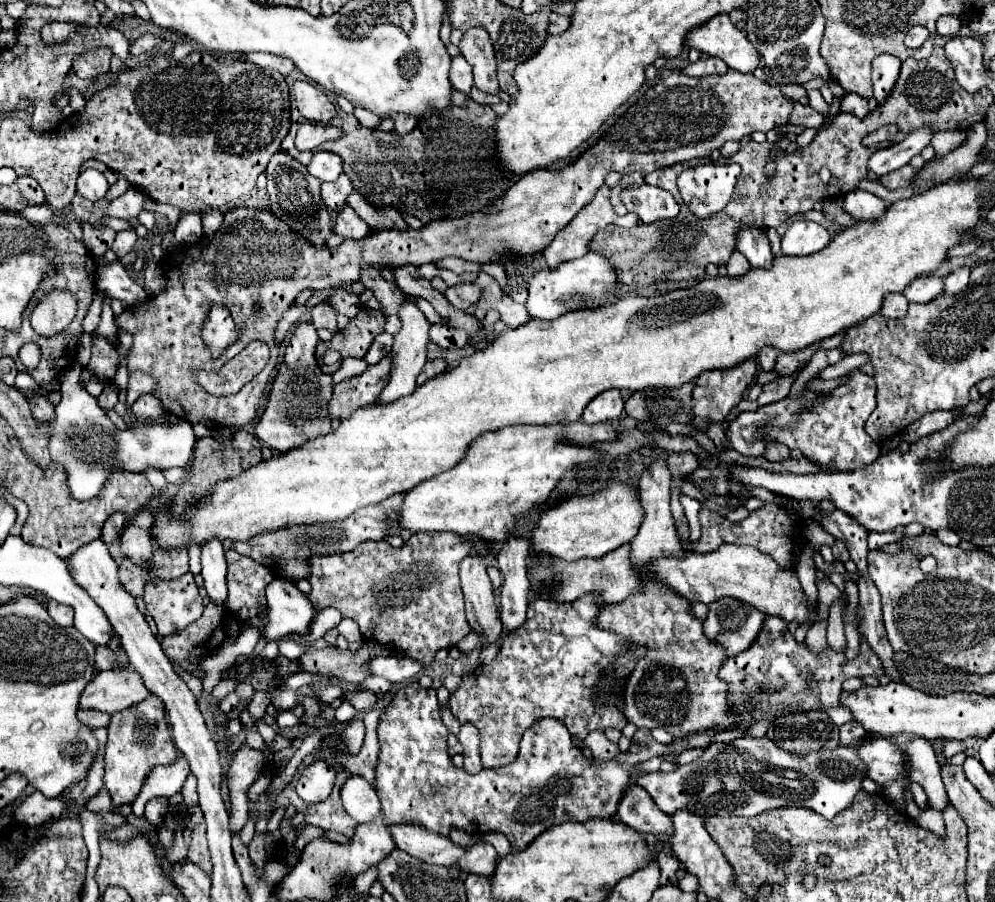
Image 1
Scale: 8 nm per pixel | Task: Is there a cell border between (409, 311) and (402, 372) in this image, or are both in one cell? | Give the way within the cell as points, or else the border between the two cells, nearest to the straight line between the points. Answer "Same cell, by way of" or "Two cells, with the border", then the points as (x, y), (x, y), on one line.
Same cell, by way of (409, 347)

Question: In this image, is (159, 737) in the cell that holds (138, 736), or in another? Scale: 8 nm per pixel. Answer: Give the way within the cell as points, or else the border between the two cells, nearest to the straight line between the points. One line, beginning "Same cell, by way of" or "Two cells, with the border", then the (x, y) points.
Same cell, by way of (150, 729)

